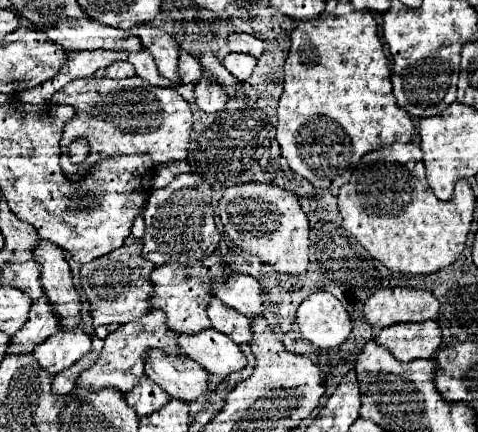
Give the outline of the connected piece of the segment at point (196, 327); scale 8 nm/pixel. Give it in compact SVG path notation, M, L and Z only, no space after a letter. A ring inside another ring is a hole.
M212 253L210 257L194 263L194 265L164 265L156 267L150 275L154 291L152 291L152 309L162 309L168 317L166 327L176 333L192 335L210 327L206 305L212 299L210 287L216 279L224 279L224 271L232 271L232 265L224 265L222 257ZM220 267L220 269L218 269Z

